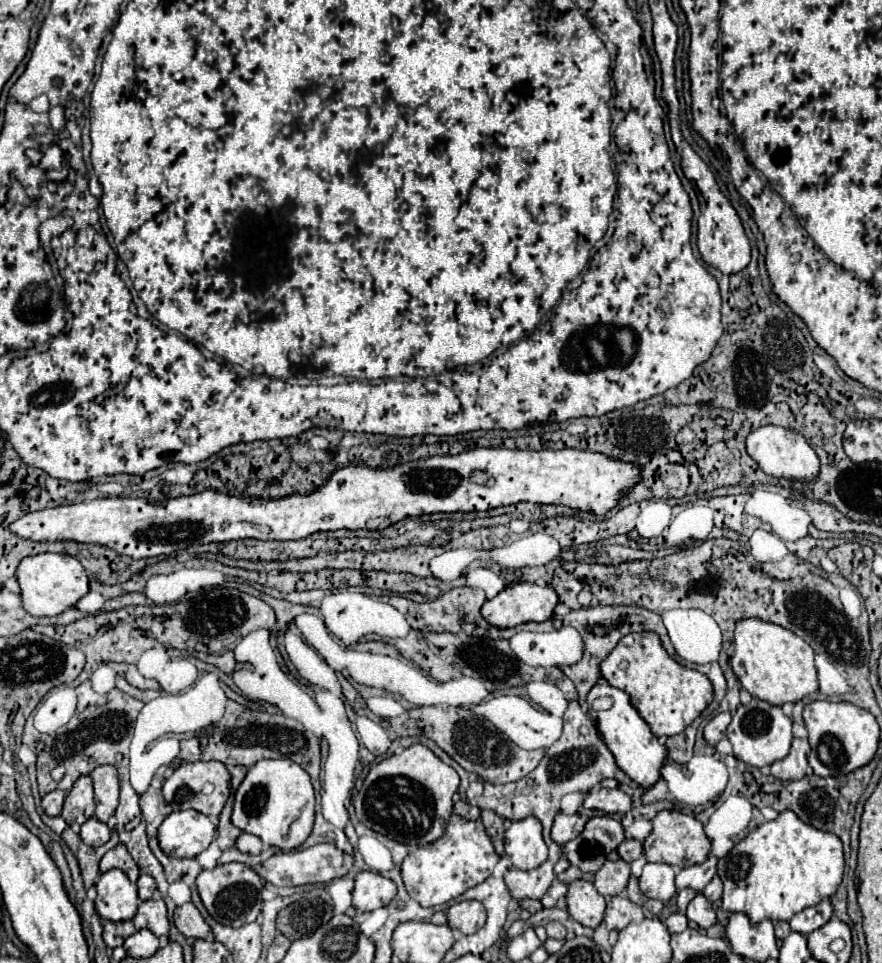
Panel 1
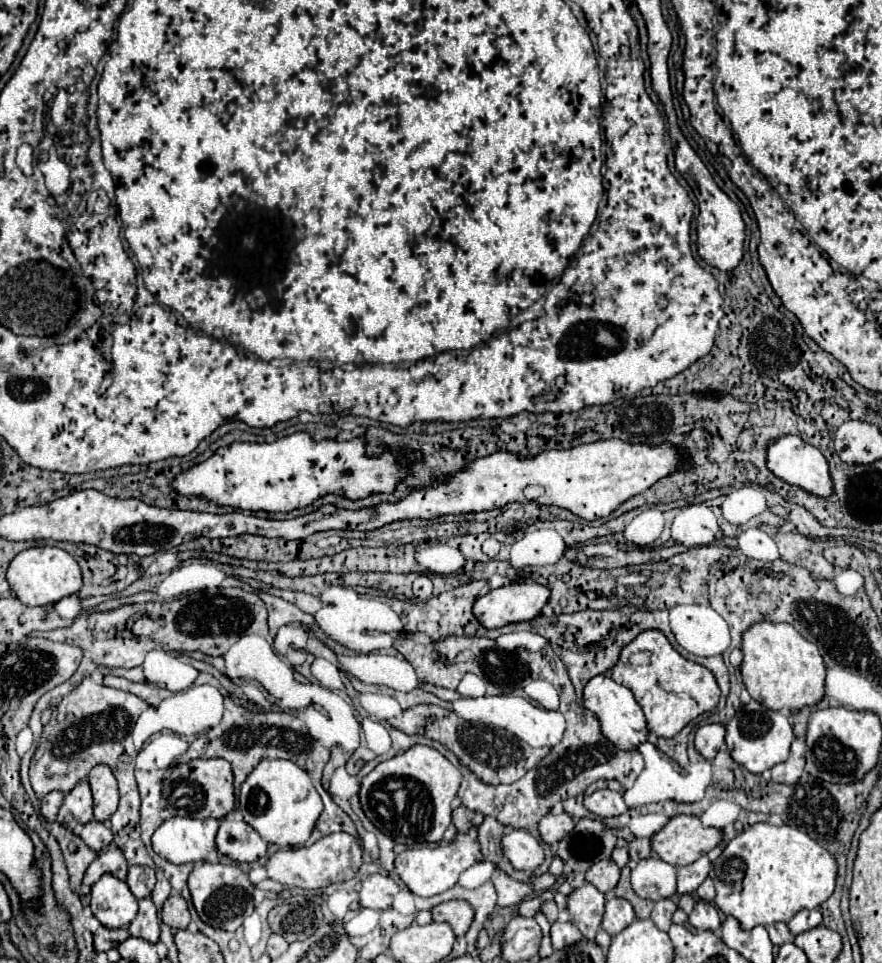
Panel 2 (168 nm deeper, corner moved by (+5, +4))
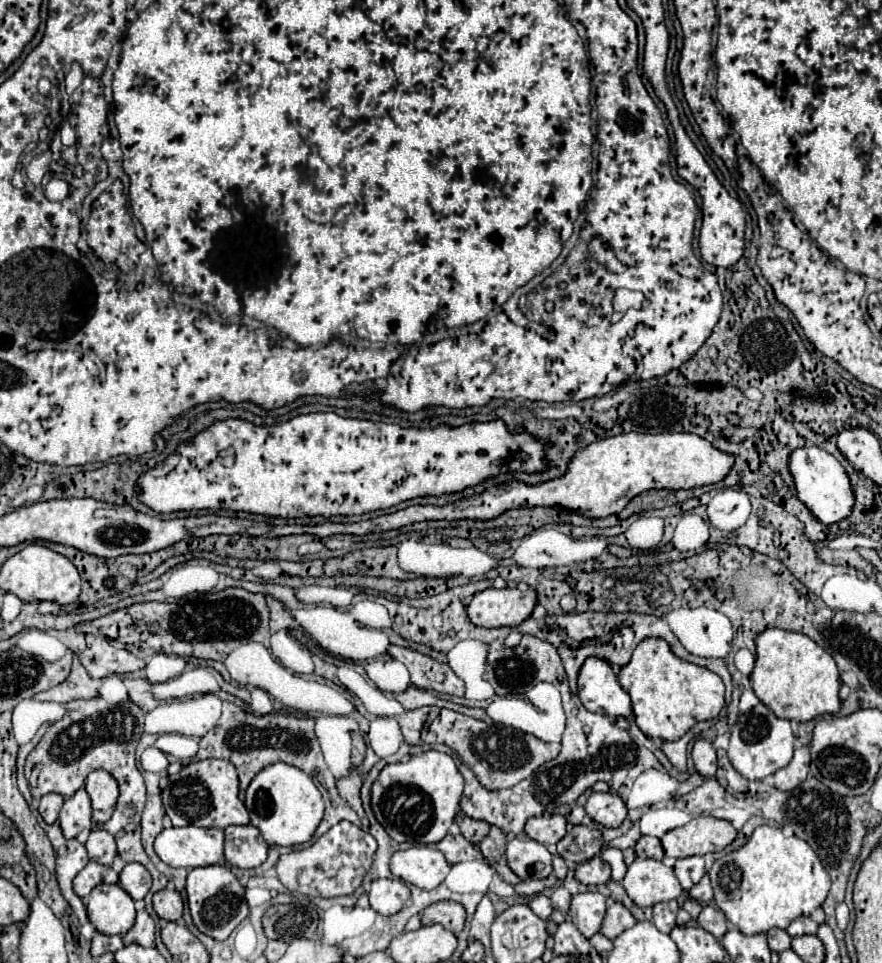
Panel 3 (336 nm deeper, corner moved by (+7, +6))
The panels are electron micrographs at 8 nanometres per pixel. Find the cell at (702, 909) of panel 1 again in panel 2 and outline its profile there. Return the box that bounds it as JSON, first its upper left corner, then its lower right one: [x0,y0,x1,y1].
[689,900,721,932]

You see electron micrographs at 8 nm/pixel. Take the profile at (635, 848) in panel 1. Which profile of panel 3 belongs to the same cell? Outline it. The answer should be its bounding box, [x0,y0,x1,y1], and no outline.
[635,836,665,860]

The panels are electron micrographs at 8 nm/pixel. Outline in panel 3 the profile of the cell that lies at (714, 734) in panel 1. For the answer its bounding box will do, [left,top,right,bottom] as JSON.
[693,740,717,778]

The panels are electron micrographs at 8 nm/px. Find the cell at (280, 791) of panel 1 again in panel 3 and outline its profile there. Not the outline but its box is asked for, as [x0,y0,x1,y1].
[245,762,325,846]

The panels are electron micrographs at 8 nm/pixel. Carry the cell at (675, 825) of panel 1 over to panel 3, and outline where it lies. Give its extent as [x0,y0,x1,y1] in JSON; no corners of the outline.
[661,816,737,858]

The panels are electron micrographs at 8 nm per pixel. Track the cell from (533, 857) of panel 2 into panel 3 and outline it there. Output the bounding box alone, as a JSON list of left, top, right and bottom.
[507,838,553,880]

